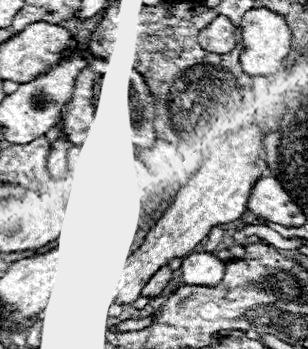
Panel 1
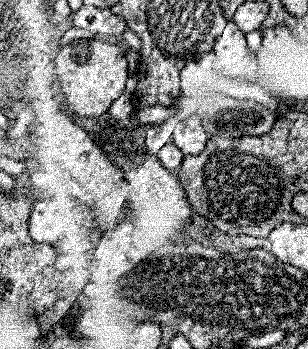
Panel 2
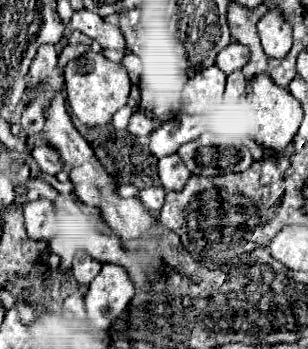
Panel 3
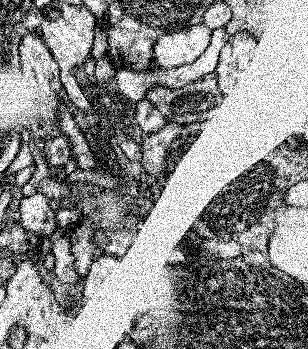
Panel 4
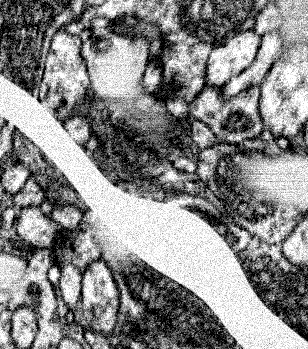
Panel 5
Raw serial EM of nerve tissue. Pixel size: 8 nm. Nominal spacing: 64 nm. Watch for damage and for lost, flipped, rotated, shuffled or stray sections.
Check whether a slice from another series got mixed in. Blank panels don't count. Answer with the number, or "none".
none

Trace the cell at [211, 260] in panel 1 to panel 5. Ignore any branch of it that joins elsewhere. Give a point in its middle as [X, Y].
[37, 231]

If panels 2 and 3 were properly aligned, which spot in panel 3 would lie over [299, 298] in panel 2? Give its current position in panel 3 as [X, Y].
[300, 305]

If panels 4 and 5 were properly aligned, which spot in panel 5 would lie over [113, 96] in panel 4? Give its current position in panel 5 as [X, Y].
[162, 121]

